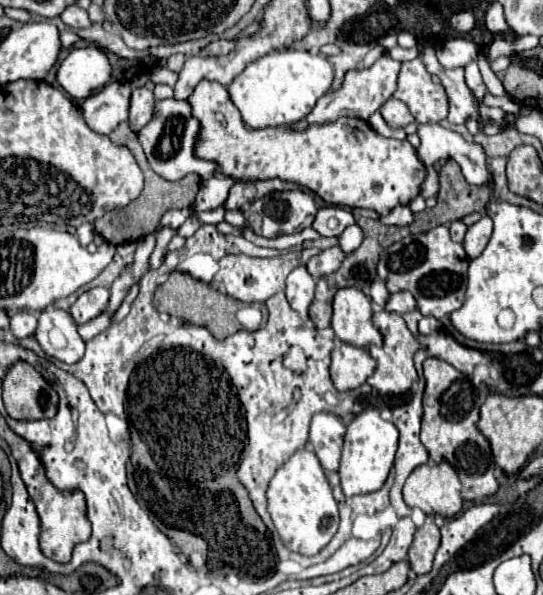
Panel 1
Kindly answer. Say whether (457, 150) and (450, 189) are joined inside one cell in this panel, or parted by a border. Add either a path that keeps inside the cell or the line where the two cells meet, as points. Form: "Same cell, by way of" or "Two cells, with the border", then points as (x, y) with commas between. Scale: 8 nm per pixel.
Two cells, with the border (448, 160), (456, 161), (460, 165), (460, 170), (462, 170), (464, 178), (467, 180), (467, 183), (470, 183), (472, 186), (483, 186), (491, 181)

